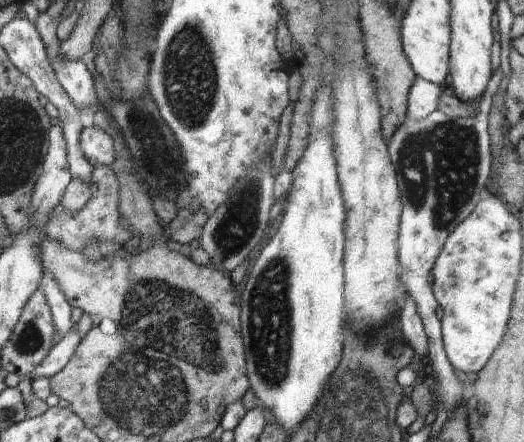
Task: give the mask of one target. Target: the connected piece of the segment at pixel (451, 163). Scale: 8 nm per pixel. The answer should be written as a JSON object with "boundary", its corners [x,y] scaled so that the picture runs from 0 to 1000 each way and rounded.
{"boundary":[[[954,147],[945,163],[929,186],[905,265],[859,265],[842,247],[830,247],[815,267],[800,271],[775,258],[737,321],[769,459],[760,534],[763,633],[803,717],[817,769],[815,837],[823,857],[834,864],[836,907],[845,914],[857,948],[885,914],[891,896],[884,867],[849,801],[844,738],[830,708],[838,690],[824,658],[819,620],[853,536],[903,480],[929,432],[939,389],[931,262],[941,240],[941,217],[962,174]]]}

